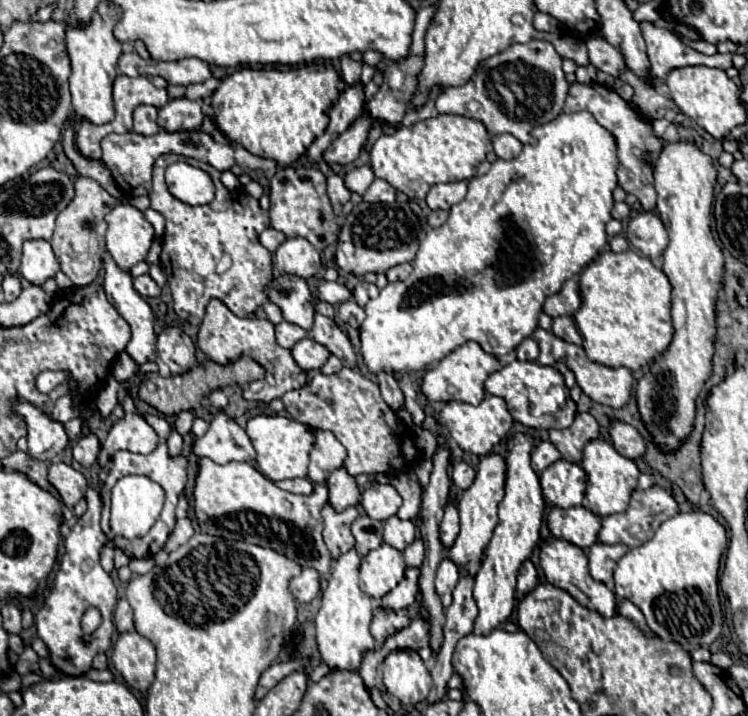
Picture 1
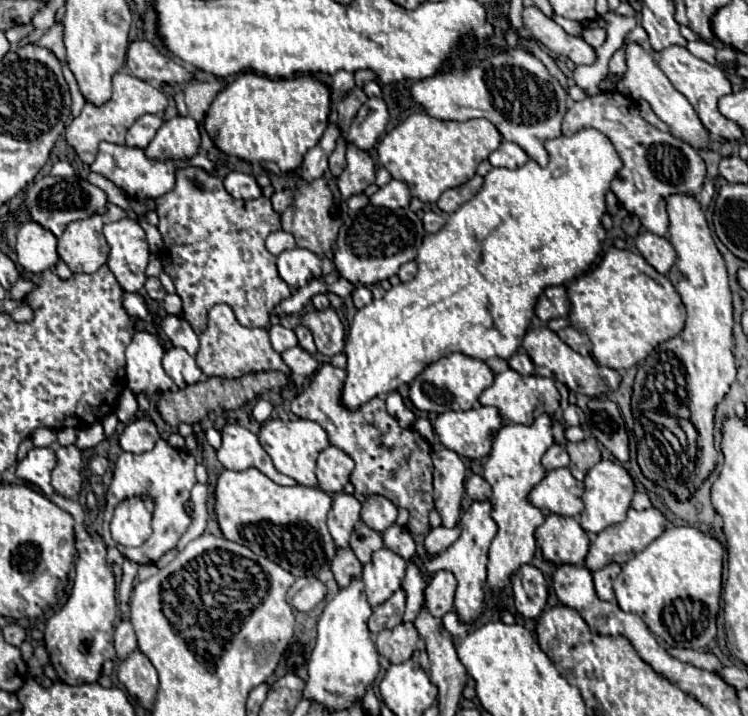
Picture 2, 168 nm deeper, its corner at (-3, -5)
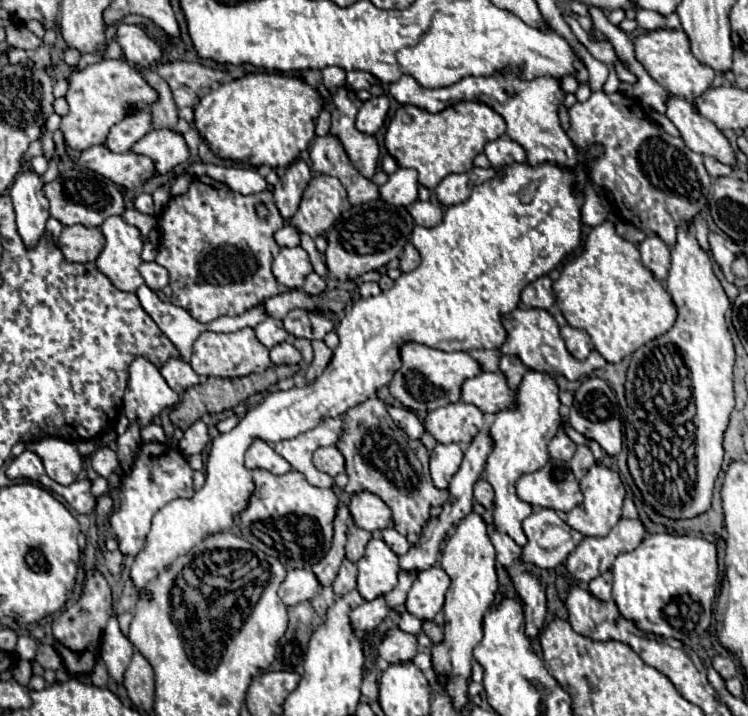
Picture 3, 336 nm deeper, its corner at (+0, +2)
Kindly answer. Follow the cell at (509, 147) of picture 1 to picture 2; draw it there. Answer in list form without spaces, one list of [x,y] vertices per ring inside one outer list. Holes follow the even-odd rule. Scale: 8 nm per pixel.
[[[501,141],[499,149],[489,155],[489,161],[493,167],[505,167],[505,169],[517,169],[529,161],[529,155],[511,141]]]

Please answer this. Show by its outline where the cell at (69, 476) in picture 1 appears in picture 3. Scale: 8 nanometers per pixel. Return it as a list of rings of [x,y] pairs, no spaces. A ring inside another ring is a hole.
[[[44,438],[26,444],[30,452],[40,456],[46,474],[56,480],[58,484],[72,484],[78,478],[78,472],[82,470],[82,458],[76,450],[74,442],[62,440],[62,438]]]

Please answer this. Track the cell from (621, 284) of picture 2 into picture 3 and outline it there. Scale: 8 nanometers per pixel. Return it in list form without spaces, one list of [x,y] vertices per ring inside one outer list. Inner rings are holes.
[[[612,222],[592,228],[582,252],[562,266],[554,292],[568,324],[586,330],[594,348],[608,362],[620,362],[642,344],[668,332],[676,316],[670,294],[642,266],[638,248],[616,234]]]

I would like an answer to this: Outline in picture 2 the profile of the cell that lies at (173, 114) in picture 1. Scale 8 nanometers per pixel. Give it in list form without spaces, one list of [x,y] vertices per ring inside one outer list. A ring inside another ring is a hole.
[[[177,115],[169,121],[163,121],[145,153],[151,159],[189,159],[189,155],[199,151],[199,143],[201,135],[197,121],[189,115]]]

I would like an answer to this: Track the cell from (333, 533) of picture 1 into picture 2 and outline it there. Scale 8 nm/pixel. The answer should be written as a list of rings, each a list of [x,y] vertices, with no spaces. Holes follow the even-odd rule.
[[[349,547],[337,549],[337,555],[331,563],[331,571],[333,571],[339,587],[345,587],[345,583],[349,583],[349,575],[361,575],[361,569],[363,569],[363,565],[355,557],[353,549],[349,549]]]

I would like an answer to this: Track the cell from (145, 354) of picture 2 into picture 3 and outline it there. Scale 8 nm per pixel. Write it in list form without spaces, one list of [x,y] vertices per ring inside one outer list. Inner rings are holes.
[[[140,356],[130,364],[130,380],[122,408],[130,424],[138,424],[140,428],[144,428],[164,408],[172,408],[178,402],[180,396],[166,384],[156,366]]]

